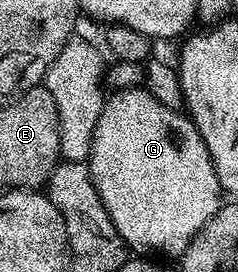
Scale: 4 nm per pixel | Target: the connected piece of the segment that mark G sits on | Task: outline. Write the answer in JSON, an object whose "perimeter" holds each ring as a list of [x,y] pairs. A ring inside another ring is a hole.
{"perimeter":[[[130,86],[112,91],[103,101],[103,109],[96,120],[96,128],[93,130],[91,138],[91,152],[89,155],[89,167],[91,169],[91,181],[117,230],[121,234],[124,244],[135,248],[152,248],[155,252],[175,252],[182,254],[189,245],[191,240],[197,235],[199,229],[203,228],[215,216],[221,207],[221,189],[219,179],[215,173],[215,167],[211,161],[209,150],[201,138],[201,134],[195,128],[195,123],[191,121],[190,115],[183,112],[174,112],[169,110],[169,106],[161,106],[153,94],[149,94],[146,87]]]}

